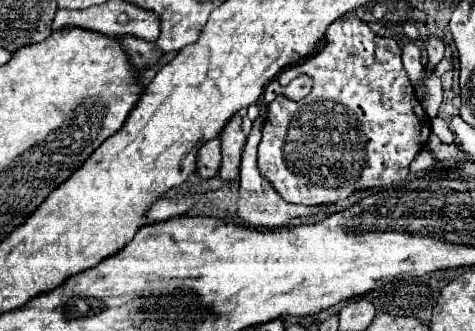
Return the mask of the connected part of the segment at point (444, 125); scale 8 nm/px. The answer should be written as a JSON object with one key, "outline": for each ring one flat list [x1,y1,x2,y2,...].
{"outline":[[436,117,436,119,430,121,430,129,432,129,432,133,436,133,442,139,442,143,452,143,454,141,454,135,452,135,452,131,448,127,448,121]]}

